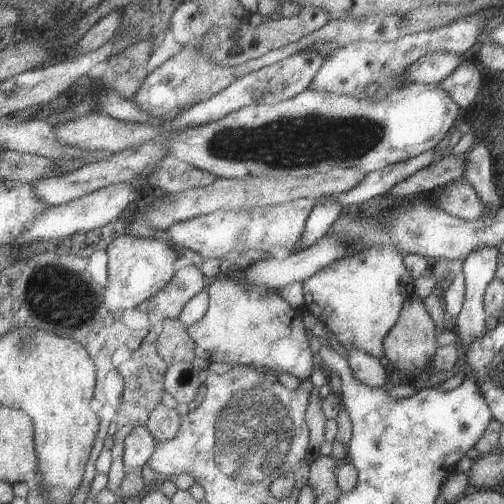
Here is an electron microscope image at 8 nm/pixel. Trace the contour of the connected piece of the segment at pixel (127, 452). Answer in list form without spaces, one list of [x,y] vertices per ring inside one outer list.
[[[146,426],[133,428],[124,438],[123,464],[127,470],[137,471],[143,466],[154,451],[156,440]]]

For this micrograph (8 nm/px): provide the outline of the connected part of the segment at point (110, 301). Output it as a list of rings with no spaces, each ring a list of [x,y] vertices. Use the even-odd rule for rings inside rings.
[[[126,234],[106,246],[108,282],[102,298],[116,318],[126,308],[137,306],[169,282],[174,275],[173,262],[178,259],[174,247],[162,234],[158,238],[137,238]]]

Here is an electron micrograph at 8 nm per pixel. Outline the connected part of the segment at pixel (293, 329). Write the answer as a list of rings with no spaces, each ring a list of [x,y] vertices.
[[[230,278],[215,280],[207,288],[208,307],[205,314],[186,329],[194,344],[194,356],[203,358],[208,363],[225,362],[229,365],[249,365],[265,370],[287,372],[299,381],[312,373],[313,353],[307,343],[310,333],[303,329],[301,309],[294,309],[283,300],[279,291],[274,292],[263,287],[254,287],[239,283]]]

